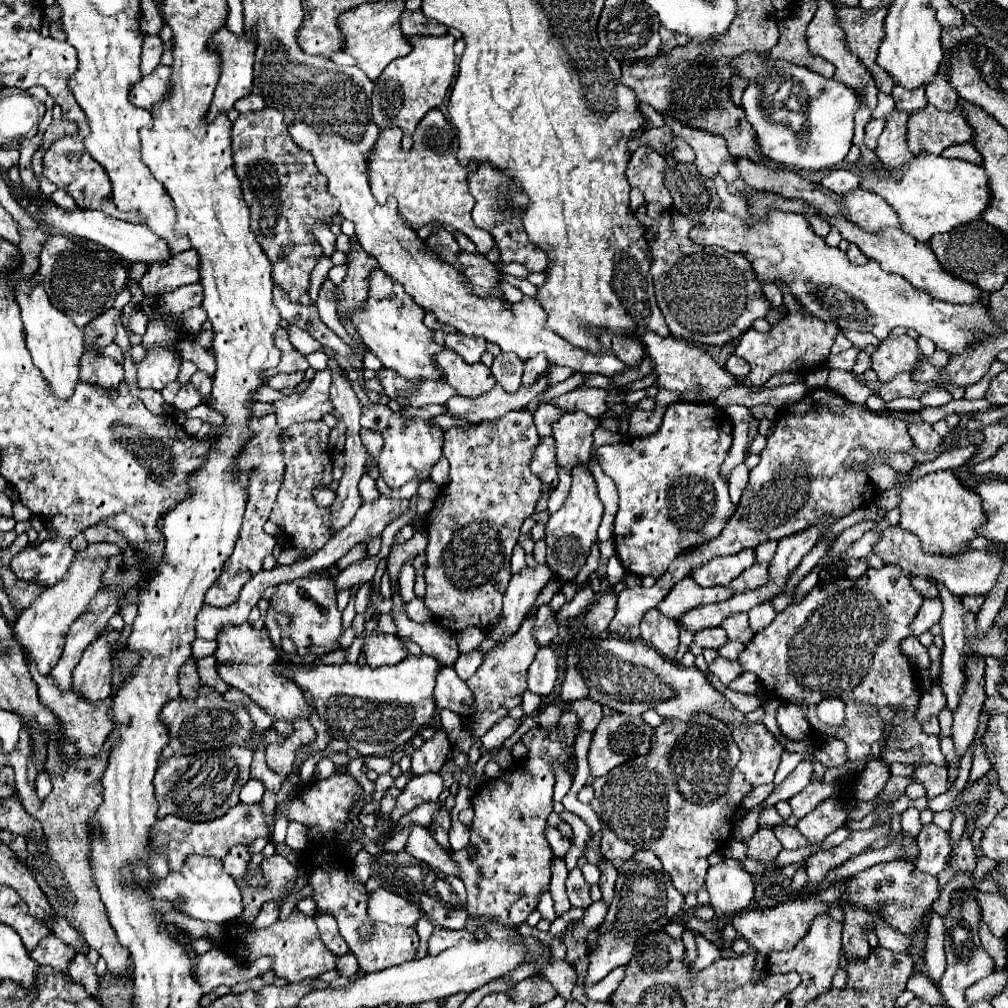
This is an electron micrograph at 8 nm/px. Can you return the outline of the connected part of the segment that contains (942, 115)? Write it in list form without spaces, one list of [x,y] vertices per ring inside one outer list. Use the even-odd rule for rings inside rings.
[[[928,104],[928,108],[908,118],[908,146],[914,154],[928,152],[938,156],[944,148],[970,140],[972,130],[960,108],[954,112],[936,112]]]

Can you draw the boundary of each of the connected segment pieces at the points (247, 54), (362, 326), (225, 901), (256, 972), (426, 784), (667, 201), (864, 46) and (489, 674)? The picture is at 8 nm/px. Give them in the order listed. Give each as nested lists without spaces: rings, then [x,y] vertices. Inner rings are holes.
[[[223,26],[212,36],[212,44],[218,48],[222,64],[220,64],[220,82],[214,90],[210,108],[216,106],[220,108],[216,112],[228,112],[226,108],[232,110],[238,98],[248,96],[252,92],[252,64],[256,40],[246,38],[246,34],[236,36]]]
[[[378,268],[374,276],[370,276],[370,292],[366,300],[366,308],[360,312],[354,312],[352,322],[362,336],[366,348],[374,352],[384,368],[396,370],[400,376],[404,376],[410,382],[416,380],[438,380],[442,382],[442,372],[438,370],[434,356],[444,350],[444,346],[434,342],[434,332],[422,322],[424,310],[406,296],[402,284],[396,284],[390,280],[386,272]]]
[[[188,856],[186,864],[182,866],[180,872],[170,872],[166,878],[160,878],[160,880],[152,880],[148,864],[138,862],[134,866],[134,878],[138,880],[140,886],[150,888],[150,894],[156,900],[166,900],[172,904],[176,900],[182,900],[182,912],[190,918],[222,924],[222,922],[242,916],[240,890],[238,890],[234,878],[230,874],[226,874],[222,860],[214,860],[210,856]]]
[[[212,948],[196,958],[194,964],[194,978],[202,986],[204,994],[214,992],[218,986],[234,986],[236,982],[246,982],[250,978],[260,976],[262,972],[270,970],[270,958],[264,956],[250,966],[240,966],[232,956],[222,952],[220,948]]]
[[[422,774],[422,776],[414,776],[406,788],[402,790],[402,794],[396,800],[396,808],[390,814],[390,822],[396,824],[404,814],[412,812],[416,806],[424,804],[424,802],[440,802],[438,796],[442,792],[444,784],[440,774]]]
[[[640,146],[632,154],[626,170],[626,178],[630,180],[630,184],[644,192],[650,216],[658,216],[658,212],[672,206],[670,192],[664,186],[664,170],[666,160],[660,154],[656,154],[650,146]]]
[[[838,8],[836,10],[836,18],[838,24],[844,30],[844,40],[846,40],[846,48],[860,58],[860,62],[866,66],[866,70],[872,74],[872,78],[876,80],[876,86],[880,92],[884,94],[892,94],[892,80],[890,76],[886,76],[886,72],[882,72],[882,68],[878,68],[876,64],[876,56],[878,56],[878,46],[884,38],[884,10],[876,10],[876,12],[866,12],[862,8]]]
[[[534,612],[530,614],[528,620],[522,622],[520,630],[514,636],[510,636],[510,640],[506,640],[500,646],[494,646],[490,652],[486,652],[482,666],[476,670],[476,674],[470,680],[466,680],[468,688],[474,694],[472,712],[516,708],[522,704],[522,694],[528,690],[528,684],[526,684],[528,666],[532,664],[532,660],[538,652],[538,644],[534,642],[534,636],[532,636],[532,618],[534,618]]]

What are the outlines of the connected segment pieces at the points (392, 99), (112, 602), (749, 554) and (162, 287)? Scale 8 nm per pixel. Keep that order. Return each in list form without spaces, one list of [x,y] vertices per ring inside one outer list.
[[[412,36],[408,38],[412,44],[412,52],[404,58],[392,60],[380,78],[374,82],[374,122],[382,128],[402,128],[404,140],[402,148],[412,148],[412,134],[418,122],[426,116],[428,110],[438,108],[450,88],[456,70],[456,56],[454,56],[454,36]]]
[[[100,590],[88,604],[86,612],[70,626],[68,642],[62,652],[60,662],[52,668],[50,676],[54,676],[54,684],[58,688],[70,688],[70,676],[74,666],[78,664],[78,656],[82,656],[84,648],[98,638],[98,630],[102,630],[108,620],[118,612],[118,600],[110,594],[110,590]]]
[[[742,550],[734,556],[724,556],[718,560],[710,560],[710,564],[706,564],[706,568],[698,568],[698,572],[694,572],[694,582],[700,586],[728,586],[734,578],[738,578],[746,568],[756,564],[756,556],[754,550]]]
[[[186,250],[182,254],[172,256],[166,264],[150,268],[140,286],[146,296],[158,298],[166,292],[172,292],[174,288],[180,288],[184,284],[194,284],[200,280],[200,270],[198,270],[198,252]]]

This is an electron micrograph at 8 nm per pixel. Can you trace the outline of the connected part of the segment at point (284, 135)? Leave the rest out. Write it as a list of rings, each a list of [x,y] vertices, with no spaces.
[[[274,108],[240,114],[232,126],[232,150],[244,200],[252,214],[252,232],[272,262],[274,282],[290,300],[298,302],[300,294],[308,290],[310,272],[322,256],[312,224],[318,218],[330,220],[336,216],[338,200],[328,194],[328,180],[316,170],[312,154],[292,140],[282,112]]]

